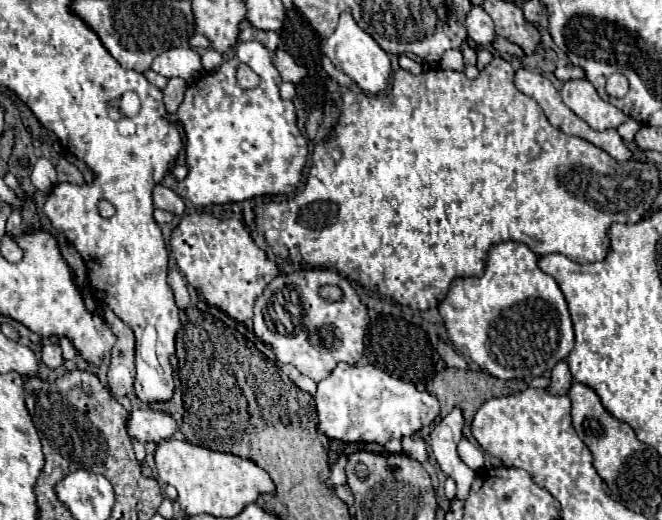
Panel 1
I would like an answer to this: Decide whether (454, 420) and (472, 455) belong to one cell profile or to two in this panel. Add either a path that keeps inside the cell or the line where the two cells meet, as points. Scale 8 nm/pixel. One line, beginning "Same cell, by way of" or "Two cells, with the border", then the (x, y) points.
Two cells, with the border (463, 438), (457, 447), (458, 454), (464, 461), (464, 464), (477, 473)

